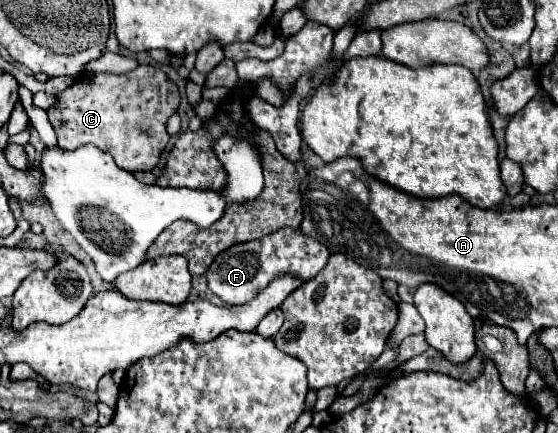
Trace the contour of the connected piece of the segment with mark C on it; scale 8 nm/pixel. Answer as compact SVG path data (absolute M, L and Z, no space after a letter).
M140 65L130 73L122 75L110 75L110 73L98 73L98 75L84 75L80 81L76 81L72 87L62 91L58 95L58 105L54 109L48 109L50 123L58 135L58 147L60 149L76 149L78 145L92 143L98 149L110 153L114 161L126 169L126 171L152 171L164 147L168 145L170 135L166 133L166 121L172 113L176 113L180 105L180 93L178 87L166 77L162 69L154 69L152 65Z

